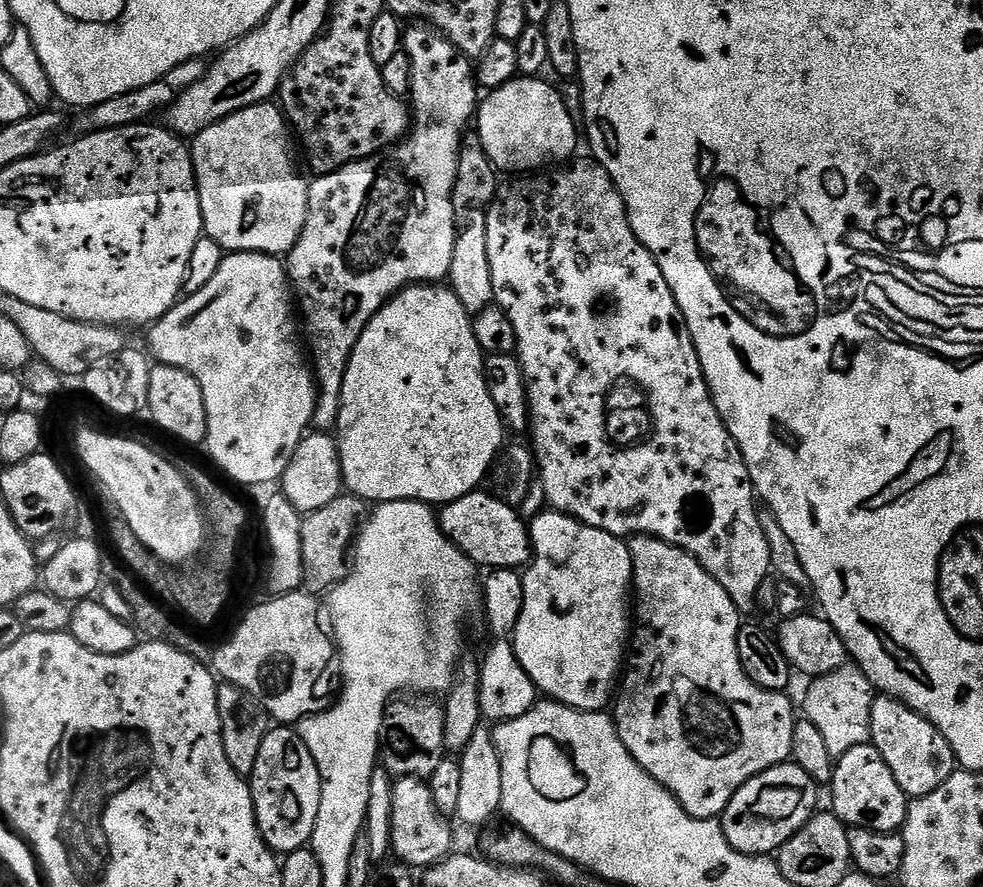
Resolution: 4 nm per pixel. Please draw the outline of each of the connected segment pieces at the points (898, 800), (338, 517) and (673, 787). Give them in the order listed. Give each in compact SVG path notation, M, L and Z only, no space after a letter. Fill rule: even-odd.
M871 743L854 746L854 750L846 750L836 761L832 770L831 812L849 828L865 828L875 832L900 832L906 822L906 814L910 797L898 786L894 774L890 774L890 766L878 754Z
M341 494L322 510L307 513L302 519L303 587L309 593L327 594L348 575L350 553L358 536L358 529L366 516L366 504L358 496ZM365 508L365 512L364 512ZM321 592L321 593L320 593Z
M653 536L631 537L627 541L627 545L632 563L635 628L630 636L630 651L627 653L626 667L622 672L622 683L619 685L618 695L614 700L614 708L616 704L614 719L620 741L624 743L626 750L630 750L632 757L679 802L682 810L686 810L686 814L699 820L714 820L723 817L730 798L734 798L736 791L747 780L774 766L789 763L798 712L796 713L792 709L792 704L787 700L784 692L767 692L766 689L759 688L746 674L746 670L738 658L738 646L736 645L736 636L740 633L742 623L742 613L730 598L730 594L726 594L726 590L722 590L722 586L718 586L718 582L697 560L683 552L681 548L673 548L671 544Z

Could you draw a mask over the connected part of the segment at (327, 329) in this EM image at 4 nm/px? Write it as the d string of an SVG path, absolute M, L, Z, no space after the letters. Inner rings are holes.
M420 22L417 28L409 27L404 33L404 47L402 51L408 55L412 66L410 78L412 79L412 90L410 93L410 108L420 120L428 120L411 129L403 140L395 146L385 148L384 151L376 153L375 156L367 156L364 160L355 160L353 164L342 166L337 172L331 172L325 176L316 176L308 185L308 209L306 220L302 226L302 232L296 245L286 253L286 271L290 281L291 291L298 301L298 308L304 311L304 324L308 327L308 344L312 347L310 352L310 364L314 369L314 375L318 381L318 399L316 401L316 414L314 424L320 430L335 429L336 419L340 413L340 395L342 394L342 382L346 374L346 366L350 362L350 354L366 326L378 314L382 305L388 303L392 297L418 284L440 284L447 281L450 274L450 261L454 258L454 242L458 231L458 210L452 201L452 191L456 185L456 175L460 165L460 142L466 135L464 127L473 123L478 111L478 81L474 71L474 64L464 53L459 52L441 32L435 28Z

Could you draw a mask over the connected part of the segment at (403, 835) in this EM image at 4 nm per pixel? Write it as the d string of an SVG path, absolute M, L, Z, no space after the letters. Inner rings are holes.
M401 776L392 785L393 814L391 855L397 856L399 863L413 869L427 870L453 851L452 828L449 821L436 808L432 792L425 781L416 776Z

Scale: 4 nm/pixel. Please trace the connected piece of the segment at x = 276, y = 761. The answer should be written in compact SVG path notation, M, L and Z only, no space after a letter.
M276 726L267 732L254 762L250 787L260 833L273 852L287 854L311 841L318 822L320 773L312 749L302 742L295 727Z

